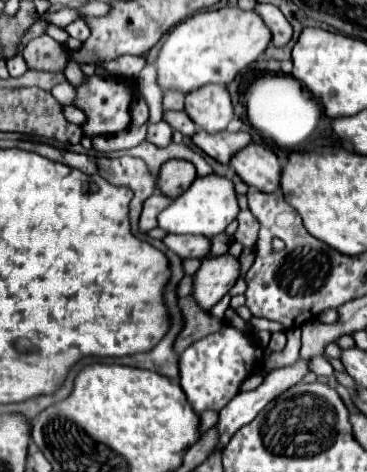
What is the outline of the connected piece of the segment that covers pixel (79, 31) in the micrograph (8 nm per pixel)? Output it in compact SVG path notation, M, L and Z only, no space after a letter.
M81 18L73 20L69 26L65 26L65 30L67 30L73 38L77 38L77 40L81 40L81 42L85 42L85 40L89 38L89 26L87 26Z

